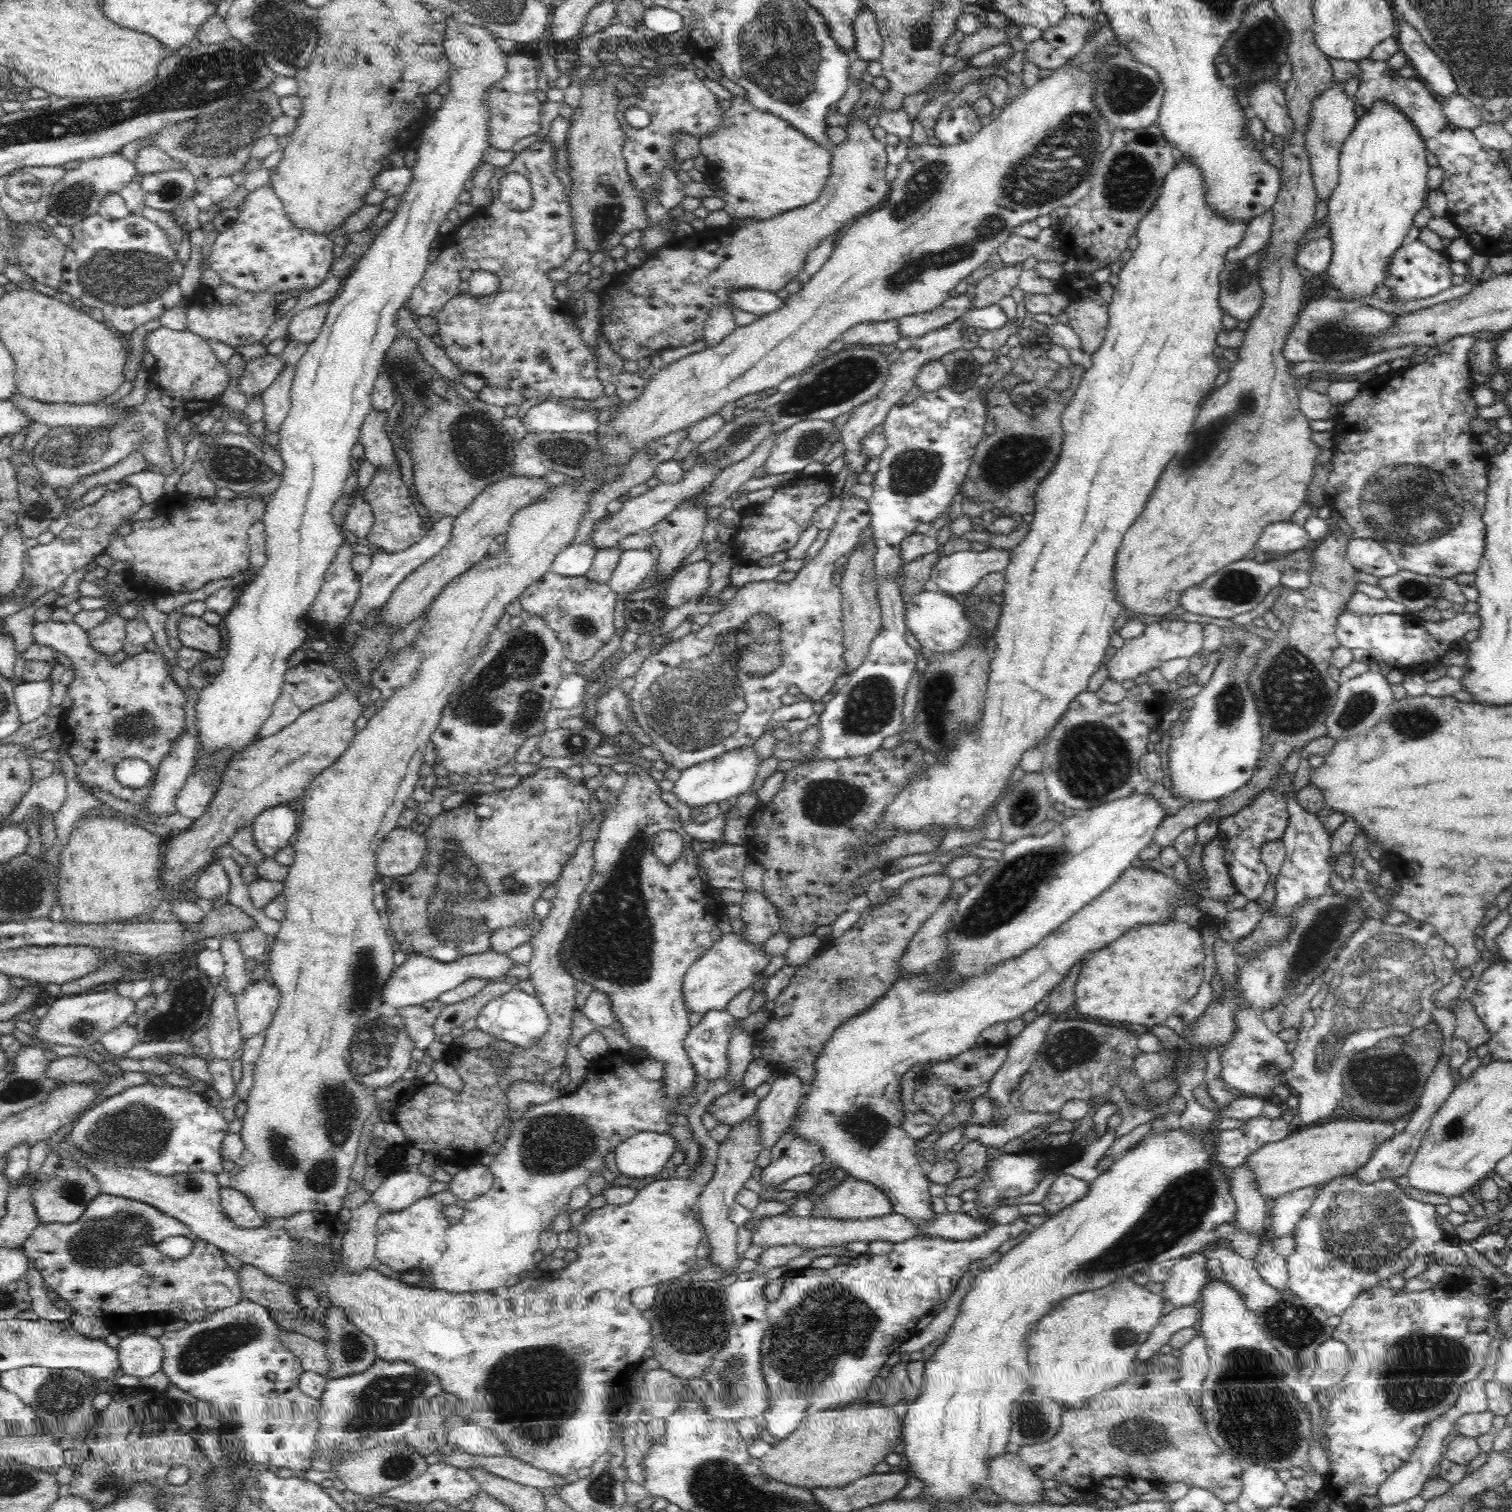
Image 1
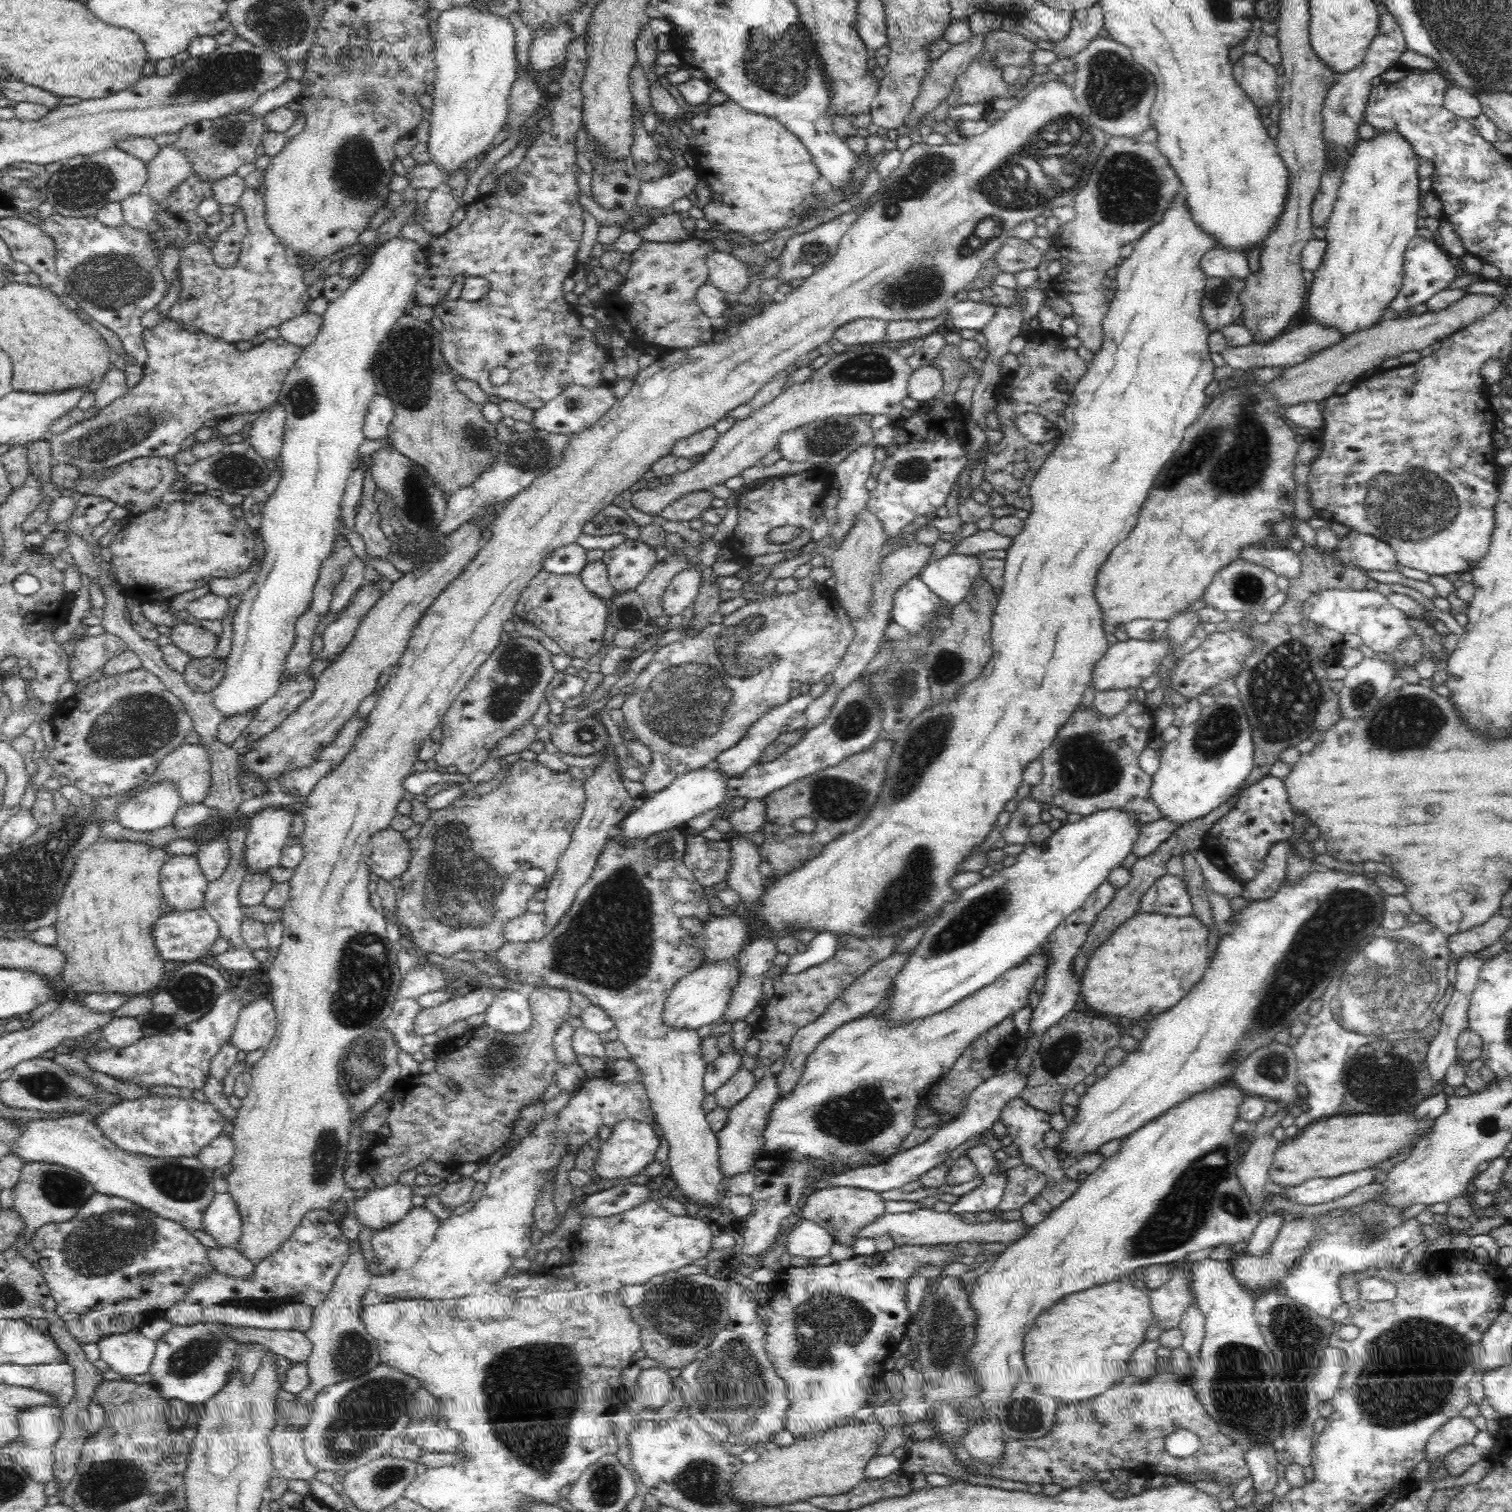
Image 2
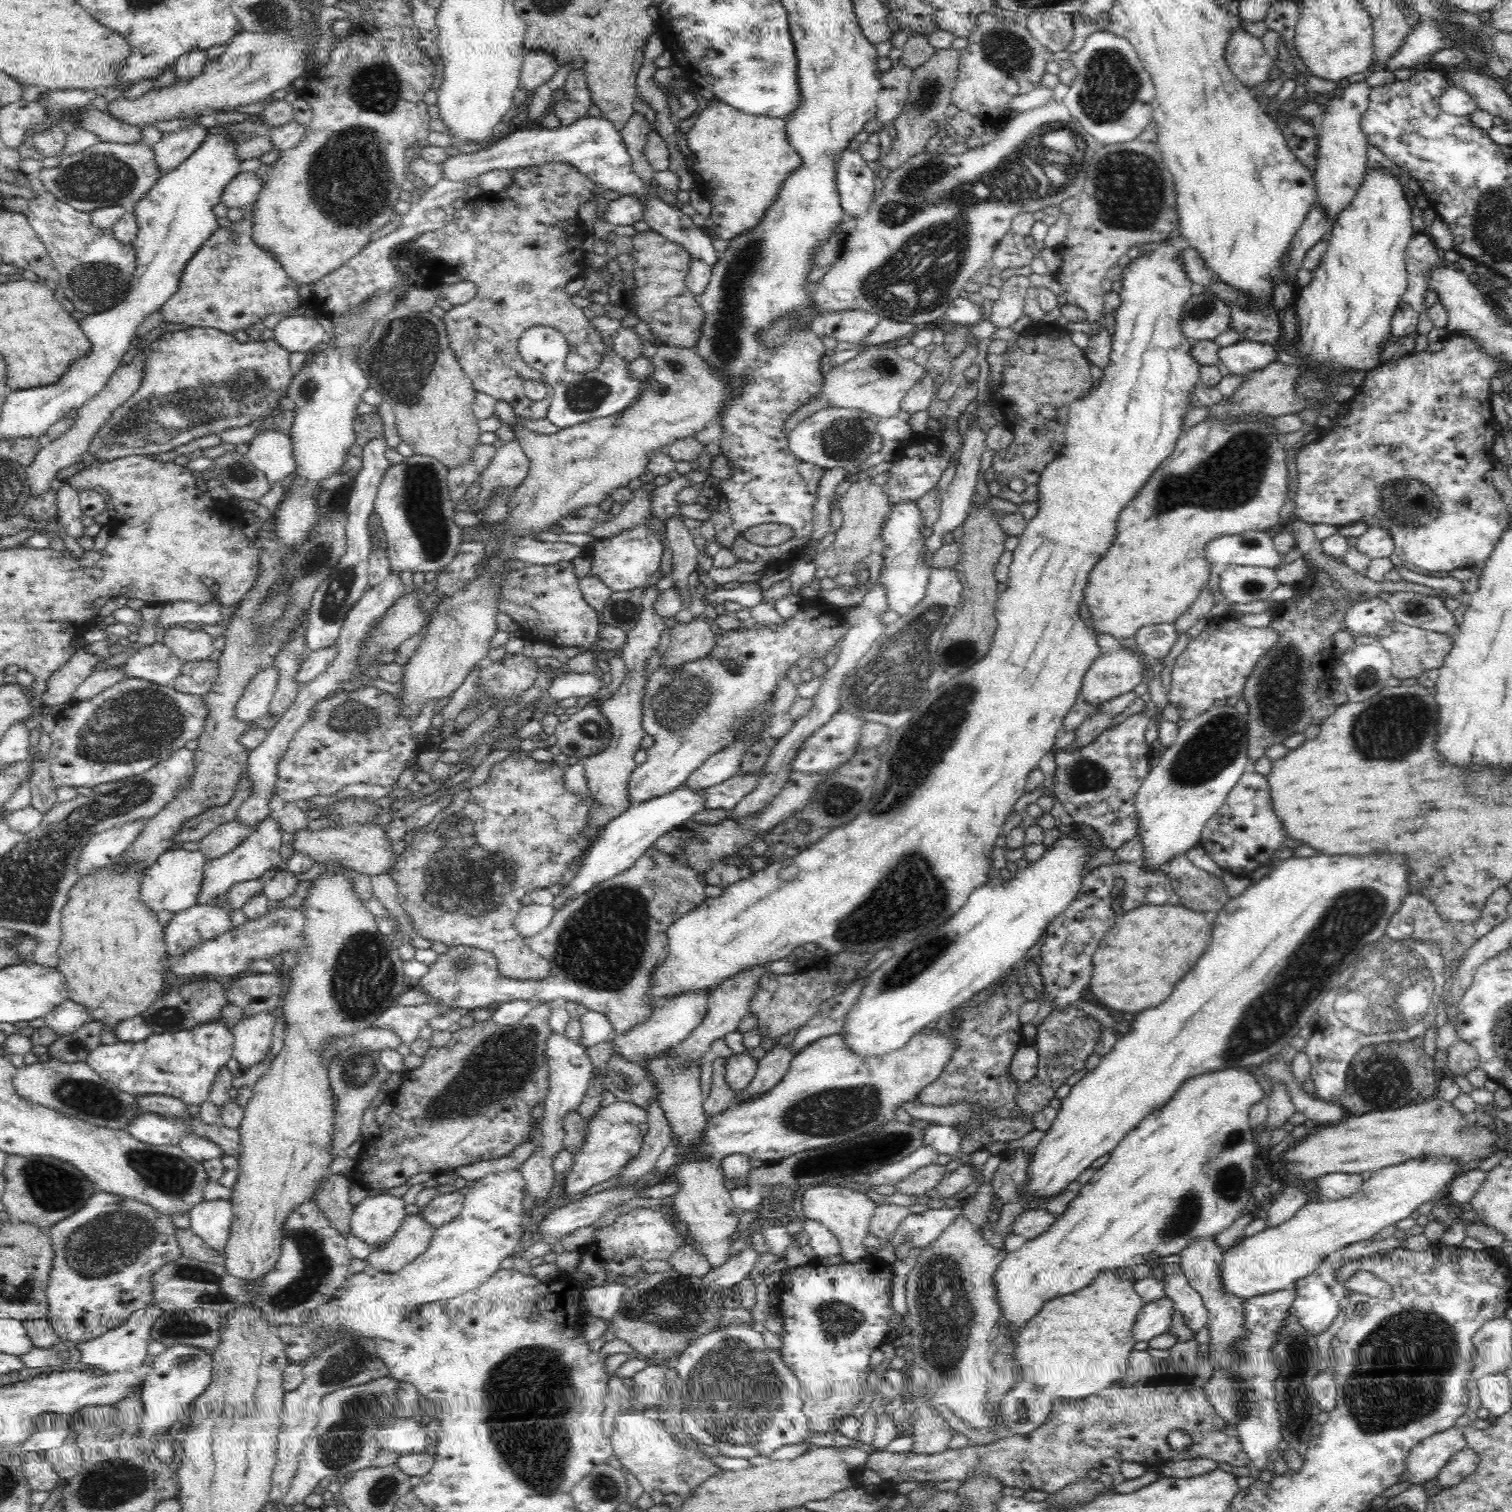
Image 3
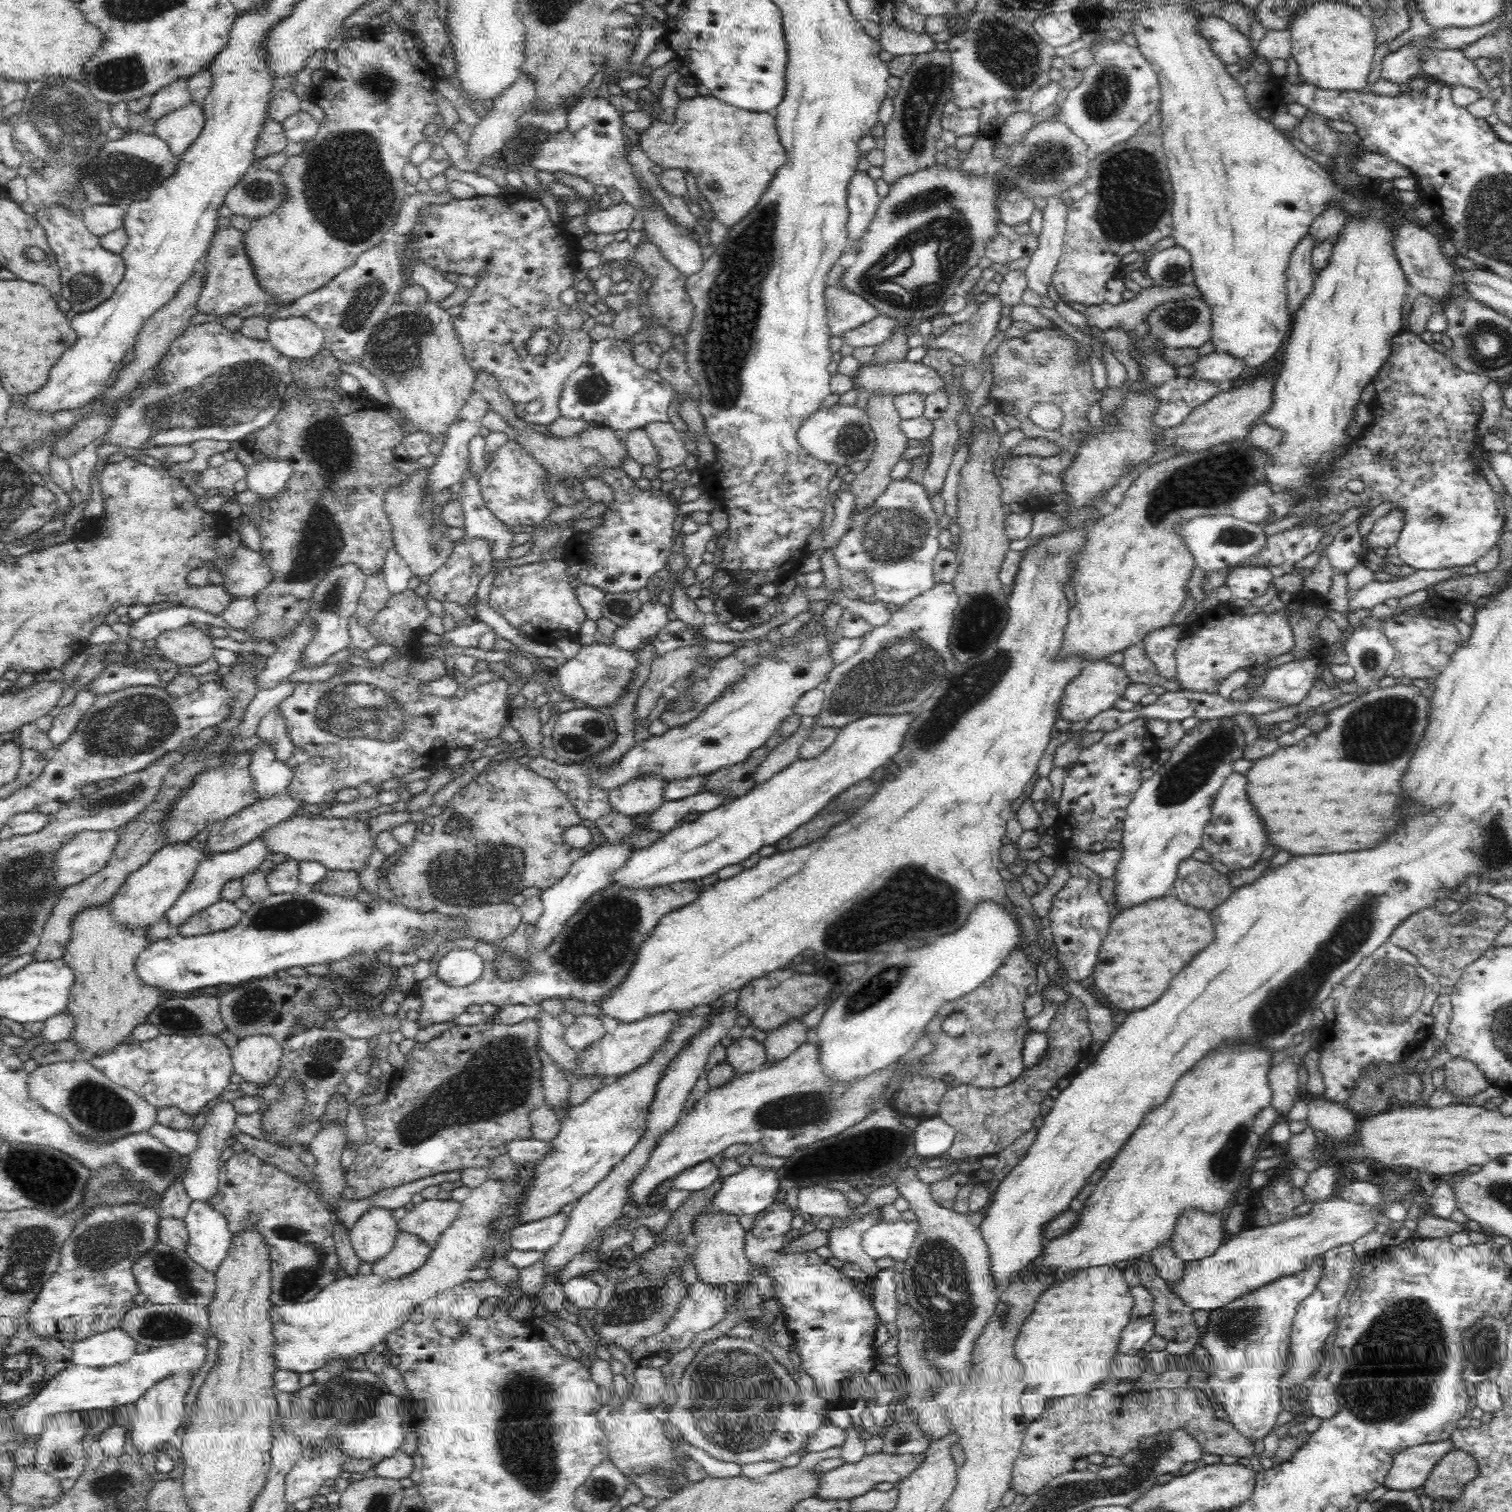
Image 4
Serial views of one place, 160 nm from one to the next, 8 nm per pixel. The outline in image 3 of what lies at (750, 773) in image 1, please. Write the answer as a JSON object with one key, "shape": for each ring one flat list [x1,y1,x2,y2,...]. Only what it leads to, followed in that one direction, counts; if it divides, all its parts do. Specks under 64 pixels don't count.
{"shape":[[682,784,668,794,646,802,632,804,624,814,608,822,599,839,589,848,580,870,576,872,574,878,570,879,570,884,562,890,560,896,555,896,553,909,555,911,562,909,577,894,592,889,595,883,628,869,638,858,651,850,655,842,664,836,664,833,683,828,686,820,693,820,693,816,705,808,704,791,705,789,702,788,688,788]]}

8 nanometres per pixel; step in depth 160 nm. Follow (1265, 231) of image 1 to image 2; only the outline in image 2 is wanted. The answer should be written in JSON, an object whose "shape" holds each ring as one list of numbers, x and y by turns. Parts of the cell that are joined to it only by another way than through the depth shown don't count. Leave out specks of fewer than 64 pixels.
{"shape":[[1227,246,1209,250,1201,258,1200,266,1208,277,1246,279,1251,273,1245,253]]}

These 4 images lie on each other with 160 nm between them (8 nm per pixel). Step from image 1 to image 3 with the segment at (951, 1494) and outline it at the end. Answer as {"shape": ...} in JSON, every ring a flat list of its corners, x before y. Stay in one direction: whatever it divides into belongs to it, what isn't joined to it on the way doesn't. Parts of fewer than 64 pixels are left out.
{"shape":[[1249,1068,1226,1069,1218,1072,1211,1072,1188,1079,1180,1088,1173,1094,1173,1097,1160,1109,1149,1114,1142,1122,1139,1122,1124,1138,1116,1145,1116,1149,1110,1152,1110,1159,1100,1168,1095,1169,1092,1178,1083,1184,1077,1195,1073,1195,1072,1202,1068,1202,1066,1210,1056,1216,1056,1220,1048,1226,1048,1230,1042,1232,1040,1236,1032,1238,1024,1242,1020,1248,1009,1252,1006,1258,997,1266,994,1274,992,1274,992,1285,994,1285,994,1297,996,1303,1000,1307,1000,1319,1006,1321,1006,1335,1008,1339,1017,1343,1018,1332,1020,1328,1034,1318,1042,1307,1055,1298,1070,1295,1077,1290,1086,1288,1096,1280,1097,1274,1104,1271,1114,1271,1128,1268,1128,1266,1138,1266,1138,1264,1146,1265,1150,1260,1158,1260,1180,1254,1192,1241,1196,1239,1214,1238,1220,1232,1230,1228,1238,1218,1242,1218,1244,1214,1251,1212,1254,1205,1252,1189,1255,1187,1254,1168,1252,1161,1258,1155,1256,1141,1254,1141,1254,1131,1251,1129,1251,1124,1248,1122,1248,1110,1252,1104,1263,1102,1264,1093,1262,1088,1256,1081,1255,1074]]}

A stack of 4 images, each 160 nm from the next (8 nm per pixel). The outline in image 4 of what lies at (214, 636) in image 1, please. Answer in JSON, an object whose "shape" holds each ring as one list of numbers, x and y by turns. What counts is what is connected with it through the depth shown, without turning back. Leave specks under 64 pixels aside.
{"shape":[[192,624,161,632,155,639,165,658,186,670,213,657,212,638]]}

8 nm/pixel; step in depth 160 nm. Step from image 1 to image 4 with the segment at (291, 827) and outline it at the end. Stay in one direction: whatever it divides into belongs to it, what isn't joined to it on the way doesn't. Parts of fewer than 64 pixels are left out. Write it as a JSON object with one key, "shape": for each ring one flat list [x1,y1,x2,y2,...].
{"shape":[[261,836,227,853,206,853,205,858,198,863,196,874,194,874,194,878,192,878,188,889,182,893,180,900,165,915,165,918,170,921,171,925,170,935,178,935,176,927,181,926,190,916,197,914,200,910,204,910,204,908,207,908,213,903,219,902,221,900,222,890,228,882,241,880,244,876,252,874,252,872,258,872,260,864,264,860,270,859,273,854,274,852,268,850,267,842,264,842]]}

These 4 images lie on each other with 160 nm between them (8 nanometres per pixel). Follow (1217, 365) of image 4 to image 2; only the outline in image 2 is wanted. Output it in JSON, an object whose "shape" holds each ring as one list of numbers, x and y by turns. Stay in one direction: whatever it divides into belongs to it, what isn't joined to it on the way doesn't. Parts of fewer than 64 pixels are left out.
{"shape":[[1307,320,1304,324,1295,327,1288,333,1284,333,1270,341,1267,345,1246,345,1228,347,1221,352,1226,365,1235,370,1248,370,1254,366,1294,366,1308,360,1325,348,1338,344,1341,340,1349,337,1350,334,1343,334,1335,326,1322,326,1317,320]]}

